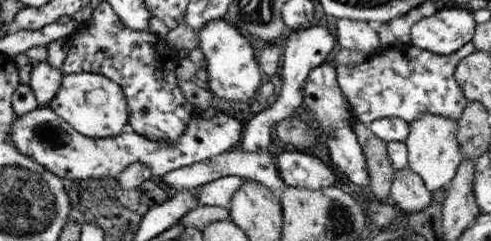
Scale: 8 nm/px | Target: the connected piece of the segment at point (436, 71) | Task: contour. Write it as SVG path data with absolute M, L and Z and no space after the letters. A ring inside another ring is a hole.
M470 41L450 55L438 55L409 44L379 49L359 64L337 65L337 80L354 116L360 122L381 117L399 117L410 123L424 112L457 120L467 106L467 99L454 77L458 62L475 49Z

